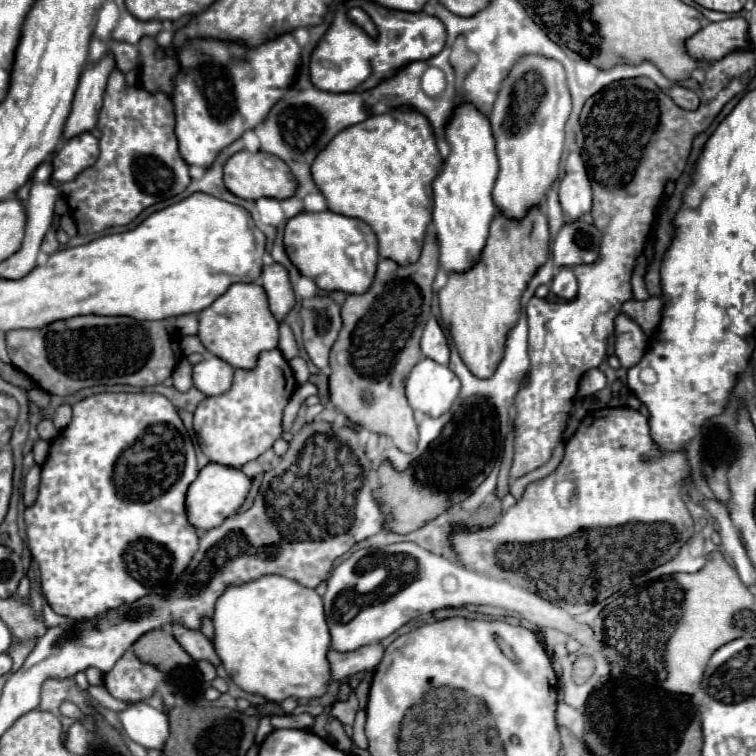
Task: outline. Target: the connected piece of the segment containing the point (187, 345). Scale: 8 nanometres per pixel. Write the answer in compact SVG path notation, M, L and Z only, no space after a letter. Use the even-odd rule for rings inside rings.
M181 337L181 351L183 351L183 355L205 353L205 347L199 341L199 337Z

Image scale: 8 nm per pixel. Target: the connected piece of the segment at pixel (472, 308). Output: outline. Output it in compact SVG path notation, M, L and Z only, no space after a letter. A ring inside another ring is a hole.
M539 207L531 209L521 221L511 221L501 213L497 213L491 223L489 239L481 253L479 263L465 273L449 275L447 285L439 291L443 325L449 329L461 361L479 379L489 379L489 375L493 375L493 371L497 369L497 363L501 363L501 355L505 351L505 339L509 331L517 325L517 319L521 317L521 295L529 279L547 261L547 255L549 255L549 227L547 227L547 217Z

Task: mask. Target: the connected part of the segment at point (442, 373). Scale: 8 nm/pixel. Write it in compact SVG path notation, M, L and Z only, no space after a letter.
M421 359L407 379L407 401L415 413L441 417L453 407L459 389L461 383L447 365Z

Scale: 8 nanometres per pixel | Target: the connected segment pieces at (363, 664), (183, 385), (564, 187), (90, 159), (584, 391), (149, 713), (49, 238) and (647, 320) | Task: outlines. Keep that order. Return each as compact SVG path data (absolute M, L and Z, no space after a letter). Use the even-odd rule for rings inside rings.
M379 643L359 647L351 653L329 651L327 659L331 667L331 681L343 681L359 671L371 671L379 665L381 657L383 657L383 647Z
M181 359L173 371L173 385L177 391L189 391L193 387L193 379L191 379L191 371L193 365L187 359Z
M579 151L569 153L565 161L565 175L559 183L559 201L569 221L591 211L591 183Z
M85 131L85 135L75 135L73 139L67 139L49 161L53 165L53 181L73 181L83 169L91 167L97 157L99 141L89 131Z
M593 369L593 371L587 371L583 377L581 377L581 383L579 383L579 397L587 397L587 395L593 395L597 393L599 389L603 389L607 385L607 379L605 375L599 371L599 369Z
M133 703L119 713L125 733L139 745L147 749L163 749L169 737L167 715L157 711L147 703Z
M51 229L47 235L45 235L45 239L43 239L43 243L41 243L41 251L45 251L45 253L55 253L59 249L59 241L57 241L57 237L55 237L55 231Z
M649 297L647 301L631 299L623 305L623 313L629 315L635 323L639 323L647 337L655 335L661 321L661 311L663 311L663 301L659 297Z

